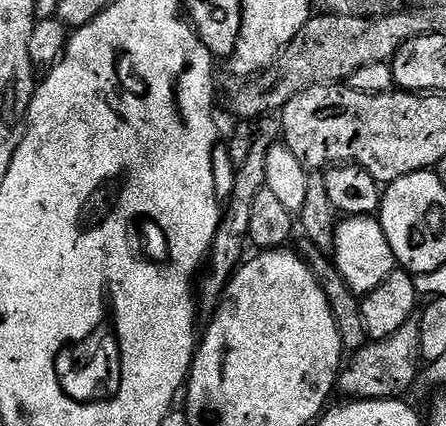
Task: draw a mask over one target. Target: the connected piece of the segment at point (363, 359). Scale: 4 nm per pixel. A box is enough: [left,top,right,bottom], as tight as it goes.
[339,317,422,400]

